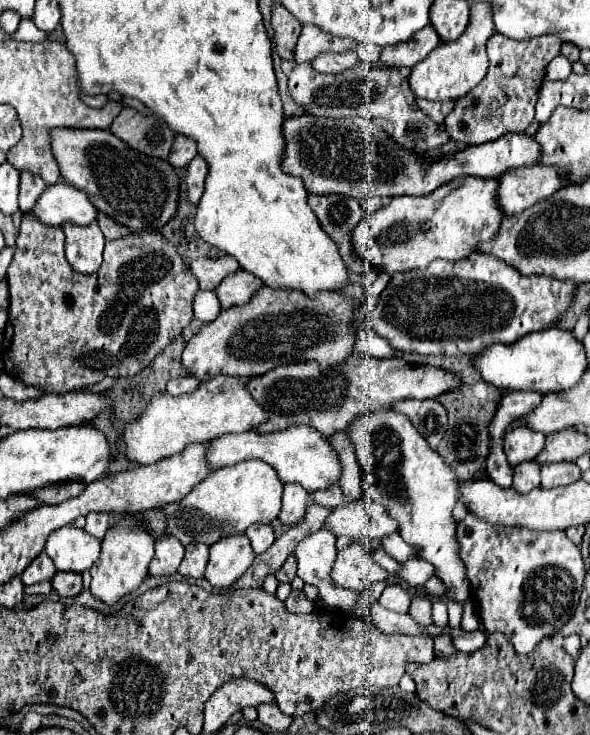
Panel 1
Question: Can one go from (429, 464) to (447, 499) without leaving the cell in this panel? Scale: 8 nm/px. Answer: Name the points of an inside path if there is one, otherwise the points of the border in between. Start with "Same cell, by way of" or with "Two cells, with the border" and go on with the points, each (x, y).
Same cell, by way of (432, 492)

